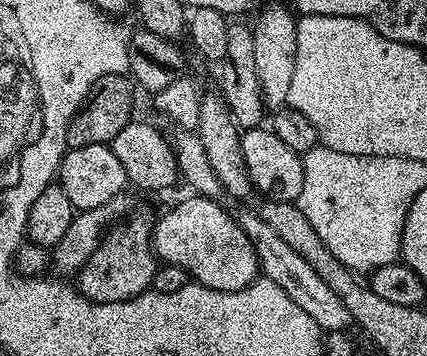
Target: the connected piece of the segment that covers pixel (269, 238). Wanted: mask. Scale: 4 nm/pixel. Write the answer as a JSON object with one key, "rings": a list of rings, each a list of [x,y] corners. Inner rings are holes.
{"rings":[[[247,211],[244,215],[240,214],[238,220],[239,228],[249,237],[257,253],[262,278],[273,281],[273,285],[281,285],[291,300],[297,301],[297,305],[301,305],[301,309],[305,309],[305,313],[309,313],[309,317],[313,317],[324,332],[347,331],[352,326],[353,320],[349,309],[345,309],[345,301],[341,301],[341,297],[337,297],[337,293],[333,293],[333,289],[329,289],[329,285],[317,277],[316,270],[309,265],[309,261],[305,261],[305,257],[301,257],[301,253],[289,249],[289,245],[285,245],[285,241],[281,241],[281,237],[277,237],[277,233],[273,233],[265,221],[261,221],[258,213]]]}

